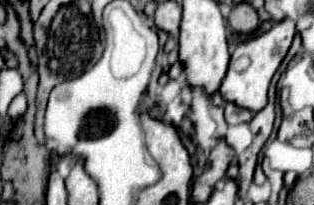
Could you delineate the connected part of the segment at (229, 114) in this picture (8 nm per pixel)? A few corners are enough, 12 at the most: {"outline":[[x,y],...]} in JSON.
{"outline":[[225,103],[225,119],[229,125],[247,123],[251,111]]}

